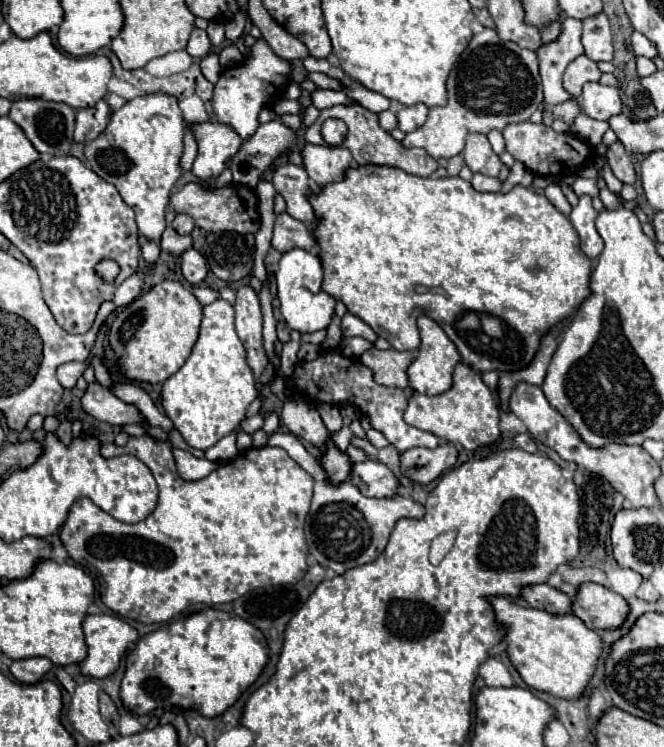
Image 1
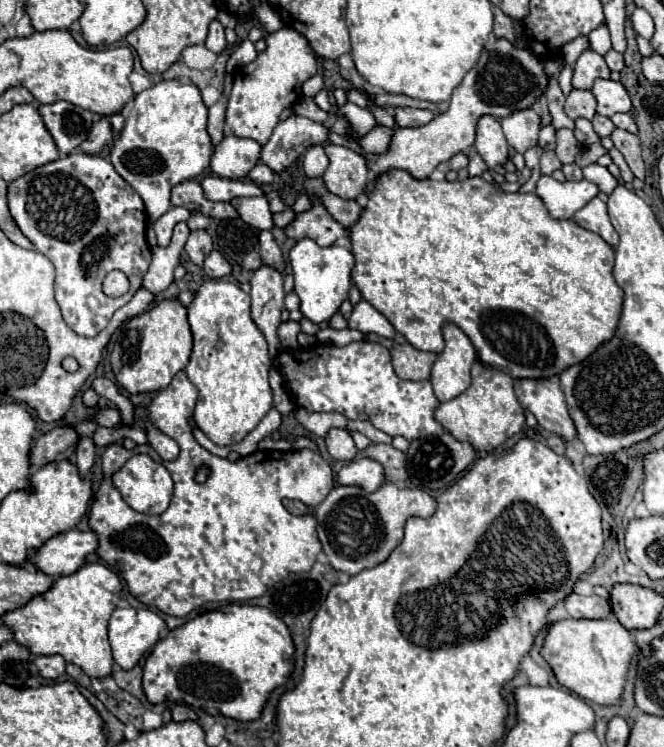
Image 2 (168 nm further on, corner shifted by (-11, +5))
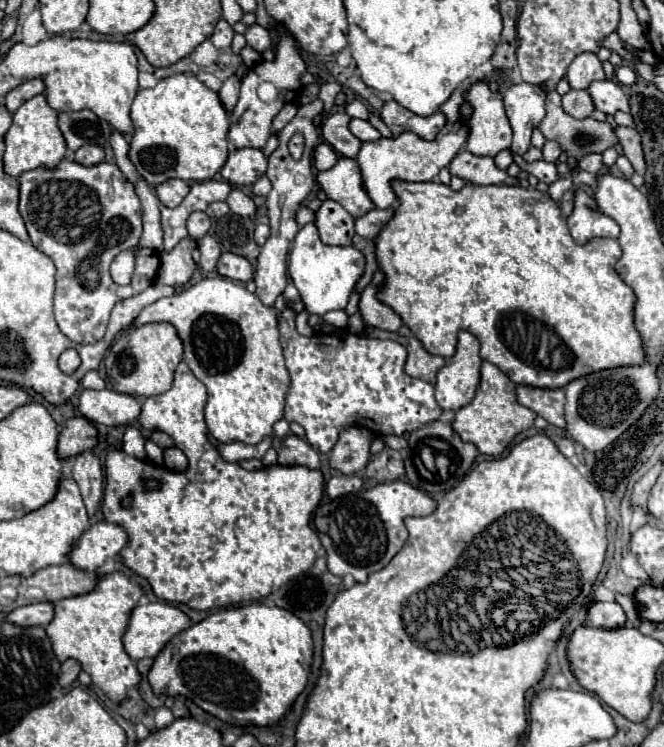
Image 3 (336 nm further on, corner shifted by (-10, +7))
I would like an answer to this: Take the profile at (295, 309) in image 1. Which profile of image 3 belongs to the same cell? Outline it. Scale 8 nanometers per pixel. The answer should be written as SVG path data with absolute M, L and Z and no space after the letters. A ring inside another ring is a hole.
M314 223L304 225L292 245L290 257L288 257L288 273L292 277L292 283L300 291L300 297L306 305L306 311L312 315L326 315L330 311L342 311L348 305L350 293L354 291L358 279L364 273L364 253L348 247L330 247L324 245L318 237L318 229Z

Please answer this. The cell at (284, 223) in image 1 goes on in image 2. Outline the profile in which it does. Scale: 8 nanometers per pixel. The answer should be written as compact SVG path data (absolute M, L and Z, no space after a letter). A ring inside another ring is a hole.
M313 205L309 211L297 213L285 227L285 235L291 239L313 239L321 247L329 247L339 237L347 237L349 229L337 223L321 205Z

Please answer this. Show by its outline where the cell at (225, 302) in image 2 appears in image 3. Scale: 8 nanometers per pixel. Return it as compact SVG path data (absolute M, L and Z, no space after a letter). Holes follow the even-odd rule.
M218 277L218 279L204 279L194 287L184 289L180 295L172 295L148 305L134 319L132 327L158 321L174 323L176 333L182 339L184 361L208 389L208 403L204 415L210 435L216 441L220 443L240 441L254 445L260 443L264 437L274 435L274 423L284 417L286 389L290 389L290 373L286 369L282 355L276 307L262 305L262 301L254 293L248 293L244 285Z

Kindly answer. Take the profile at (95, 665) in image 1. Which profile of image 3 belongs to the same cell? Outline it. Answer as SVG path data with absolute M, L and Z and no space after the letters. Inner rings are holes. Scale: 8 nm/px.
M156 601L148 602L144 605L136 605L136 609L134 609L132 615L130 615L128 629L126 629L126 633L124 633L126 653L128 653L134 661L138 661L138 659L142 659L142 657L152 657L152 659L154 659L154 657L166 647L166 643L168 643L176 633L184 631L186 627L190 627L190 617L188 617L182 609L170 605L168 602Z

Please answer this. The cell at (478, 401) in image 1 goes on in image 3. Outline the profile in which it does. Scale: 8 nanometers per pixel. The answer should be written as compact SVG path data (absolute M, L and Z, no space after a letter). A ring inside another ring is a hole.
M484 361L482 363L482 381L476 391L476 397L470 405L456 411L452 425L454 425L456 433L462 437L462 441L474 443L478 447L478 451L484 455L498 457L508 449L508 445L514 441L514 437L518 433L522 433L534 425L536 417L538 415L532 409L522 407L516 401L516 385L498 369L498 365Z

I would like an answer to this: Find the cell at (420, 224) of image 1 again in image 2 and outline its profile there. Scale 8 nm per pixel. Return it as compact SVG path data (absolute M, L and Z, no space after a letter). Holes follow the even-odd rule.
M391 169L391 171L385 171L385 173L381 173L379 177L375 177L373 189L371 189L371 191L367 189L365 195L367 195L367 205L363 207L363 211L361 211L361 215L359 215L359 219L357 219L357 223L349 227L351 251L353 251L353 257L355 257L355 267L353 267L353 271L351 271L351 279L353 279L355 287L359 289L361 297L363 297L365 301L369 301L381 315L385 315L385 317L389 319L389 323L395 327L395 331L401 333L413 347L417 347L417 349L421 349L421 351L439 353L439 351L441 351L441 325L443 325L443 323L455 323L455 325L471 339L471 343L473 343L473 347L475 347L475 351L477 351L477 355L479 355L479 361L483 361L485 365L491 365L491 367L495 367L495 369L505 371L505 373L511 375L513 379L527 379L527 377L551 377L551 375L559 375L565 367L575 365L575 363L581 363L581 361L583 361L585 357L589 357L603 341L607 341L607 339L613 337L615 327L617 327L617 323L619 323L619 315L621 315L621 303L623 303L623 291L619 289L619 285L615 283L615 279L613 279L613 275L611 275L611 269L613 269L613 261L611 261L611 259L615 257L613 249L611 249L599 235L595 235L593 231L587 231L587 229L583 229L583 227L579 227L573 219L553 219L553 217L549 215L547 207L543 205L543 201L541 201L535 193L507 193L507 191L503 191L503 189L493 187L493 185L491 185L489 181L485 181L483 177L469 177L469 179L463 179L463 181L447 181L447 179L445 179L445 181L433 181L433 179L415 179L413 175L409 175L409 173L403 171L403 169Z

